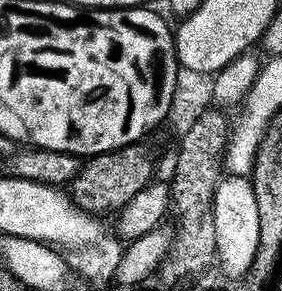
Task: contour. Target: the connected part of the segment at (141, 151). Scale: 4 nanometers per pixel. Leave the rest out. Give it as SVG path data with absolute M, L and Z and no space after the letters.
M143 141L111 150L105 154L93 154L81 165L76 179L70 184L70 194L77 203L83 204L89 211L123 210L142 188L153 181L157 173L157 159L152 158L152 150Z

